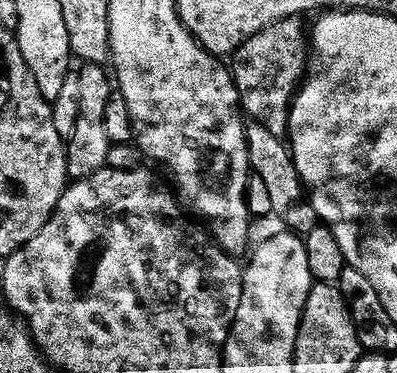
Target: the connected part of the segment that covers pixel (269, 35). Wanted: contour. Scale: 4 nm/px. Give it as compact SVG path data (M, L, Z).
M293 16L273 22L265 30L253 34L229 60L231 79L239 91L242 111L254 123L265 126L265 130L280 138L288 135L291 101L309 68L309 40L303 23Z

